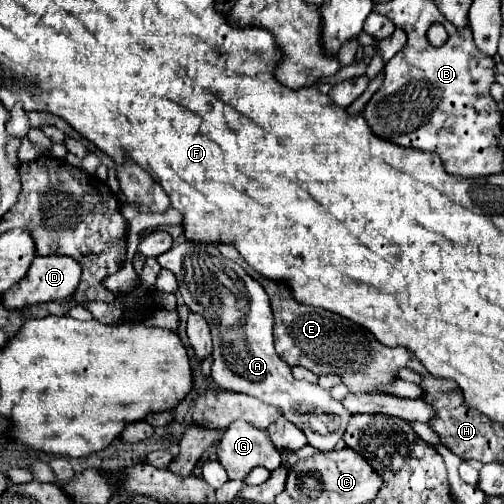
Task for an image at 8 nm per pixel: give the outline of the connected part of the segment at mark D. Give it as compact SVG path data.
M57 255L55 257L35 257L29 267L29 275L25 275L25 279L21 279L21 283L13 287L13 291L5 291L5 295L1 297L3 305L7 309L23 309L23 307L31 307L37 303L65 299L73 295L79 275L81 275L81 267L75 259L57 257Z

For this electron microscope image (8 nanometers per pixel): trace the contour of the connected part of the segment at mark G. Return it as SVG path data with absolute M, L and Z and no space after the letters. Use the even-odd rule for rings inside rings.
M235 421L225 429L217 445L217 459L229 479L245 479L257 465L265 469L277 469L281 465L281 453L269 439L269 433L247 421Z

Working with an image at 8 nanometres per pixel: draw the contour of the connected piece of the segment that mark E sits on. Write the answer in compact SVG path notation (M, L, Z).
M271 281L269 287L263 289L273 307L275 349L291 367L301 365L315 375L335 373L343 377L343 383L349 387L349 391L371 391L379 385L395 381L397 369L405 367L411 359L411 355L401 347L381 345L367 329L355 325L353 321L347 321L325 309L299 305L295 299L291 299L291 293L285 285Z

